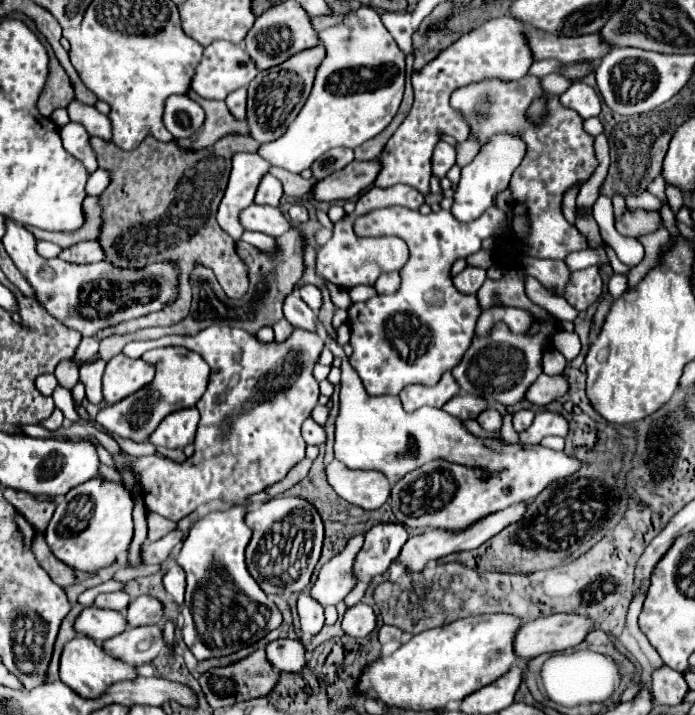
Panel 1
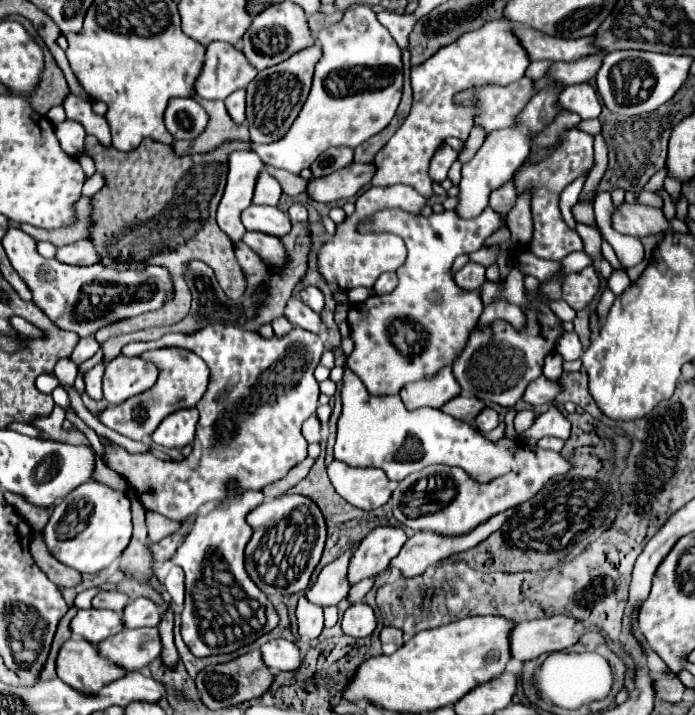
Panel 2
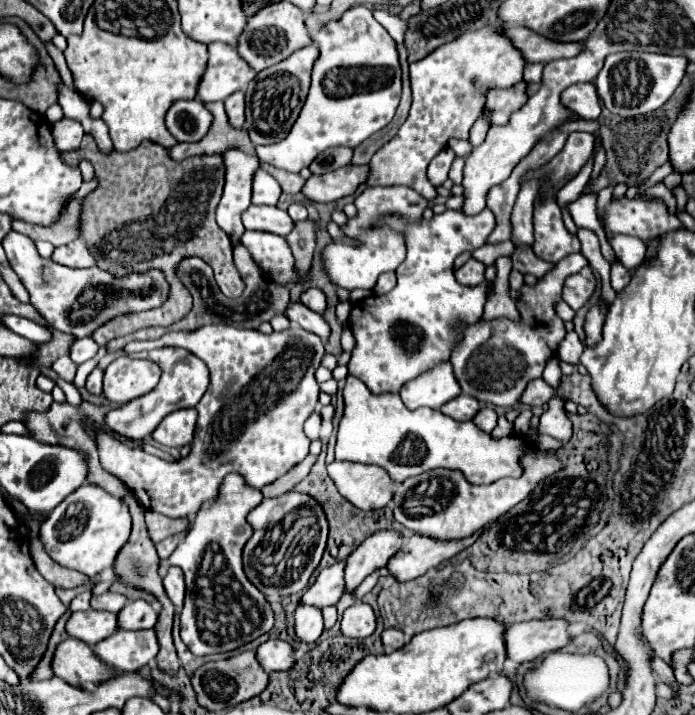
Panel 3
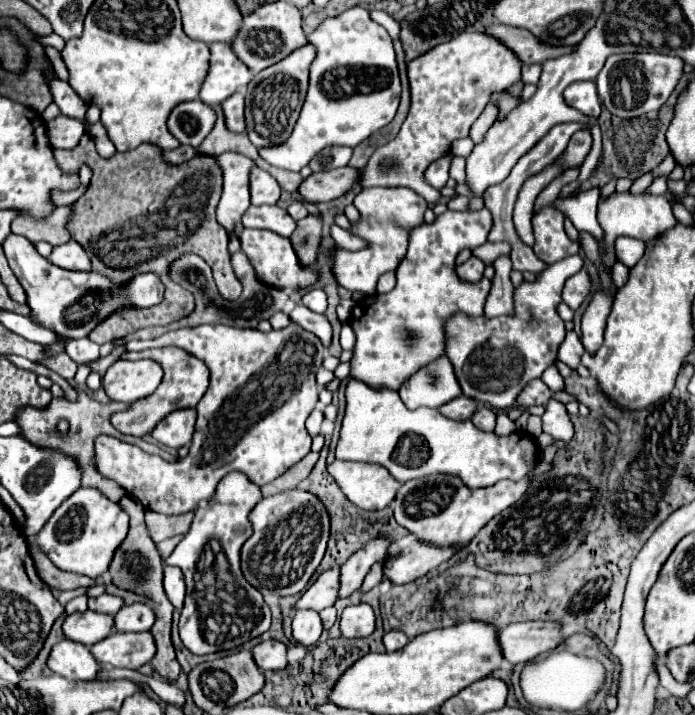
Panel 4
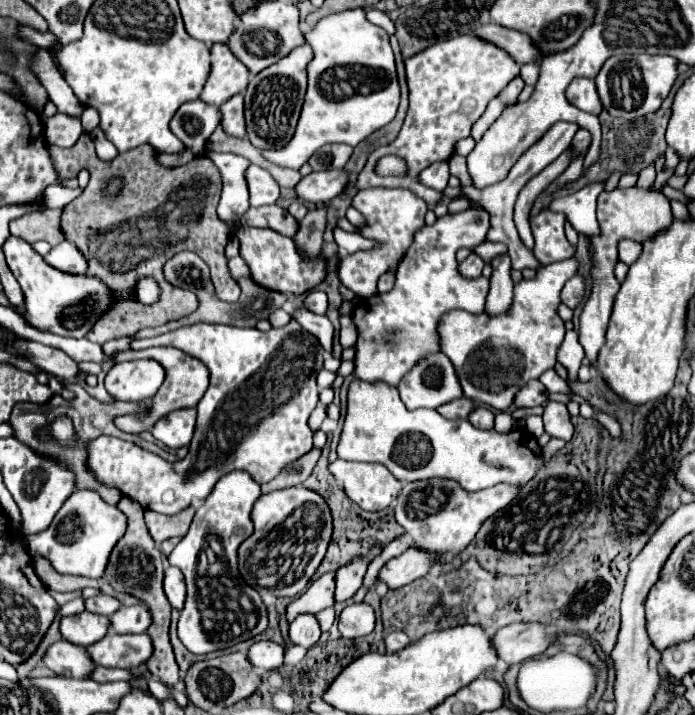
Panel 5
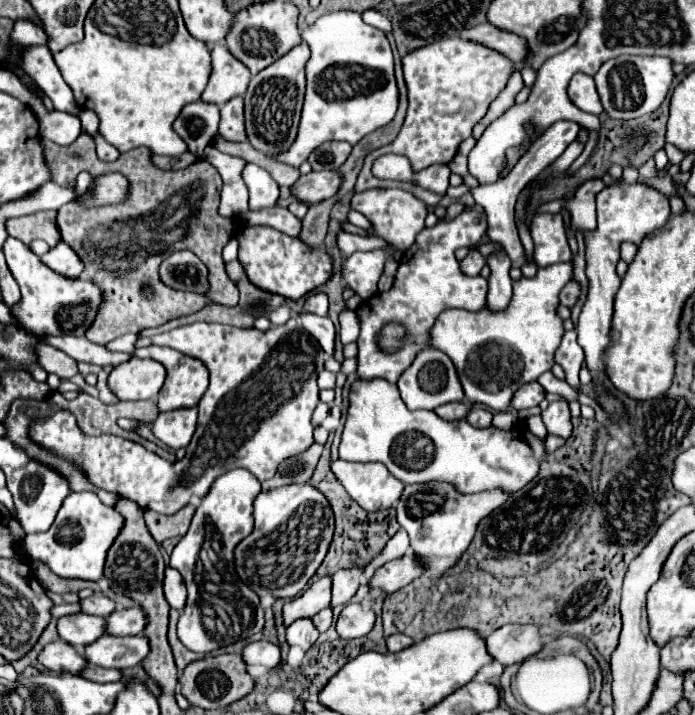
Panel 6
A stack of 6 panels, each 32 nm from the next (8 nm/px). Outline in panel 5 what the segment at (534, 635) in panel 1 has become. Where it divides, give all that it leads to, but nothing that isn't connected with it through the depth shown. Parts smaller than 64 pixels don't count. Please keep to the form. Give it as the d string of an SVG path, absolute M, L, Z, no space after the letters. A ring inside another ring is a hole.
M508 624L490 638L492 648L500 660L506 664L526 662L538 654L542 654L550 644L550 634L546 634L544 624Z

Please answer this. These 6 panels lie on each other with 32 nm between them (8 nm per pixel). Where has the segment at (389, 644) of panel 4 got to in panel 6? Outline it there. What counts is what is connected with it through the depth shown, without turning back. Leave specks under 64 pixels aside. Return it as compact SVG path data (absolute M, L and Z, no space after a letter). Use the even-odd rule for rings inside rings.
M392 634L392 636L386 638L386 644L388 644L388 652L400 652L400 650L412 646L414 640L404 636L404 634Z

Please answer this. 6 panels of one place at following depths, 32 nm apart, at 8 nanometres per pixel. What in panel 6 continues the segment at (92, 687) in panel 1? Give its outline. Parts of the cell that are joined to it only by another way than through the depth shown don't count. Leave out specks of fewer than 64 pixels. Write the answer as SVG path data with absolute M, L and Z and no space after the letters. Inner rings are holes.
M62 640L44 646L44 650L38 654L38 662L50 668L52 672L70 672L70 674L78 674L86 666L84 656Z

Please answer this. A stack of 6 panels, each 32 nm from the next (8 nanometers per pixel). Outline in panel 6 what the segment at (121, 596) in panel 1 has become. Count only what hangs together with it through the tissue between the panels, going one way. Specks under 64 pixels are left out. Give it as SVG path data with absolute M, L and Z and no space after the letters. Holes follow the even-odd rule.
M94 594L94 596L88 596L84 600L80 600L80 612L84 614L92 614L92 616L110 616L112 610L114 610L114 602L102 594Z

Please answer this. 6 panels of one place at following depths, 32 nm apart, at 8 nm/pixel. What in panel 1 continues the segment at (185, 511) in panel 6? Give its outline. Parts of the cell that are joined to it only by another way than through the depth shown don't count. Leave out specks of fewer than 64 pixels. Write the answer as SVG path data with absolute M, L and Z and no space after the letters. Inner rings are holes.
M150 512L146 516L146 520L148 520L148 540L152 540L152 542L156 542L162 536L166 536L168 532L176 530L176 522L172 522L172 520L156 514L156 512Z

